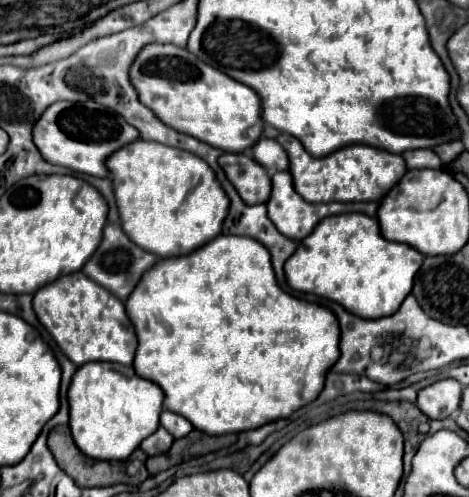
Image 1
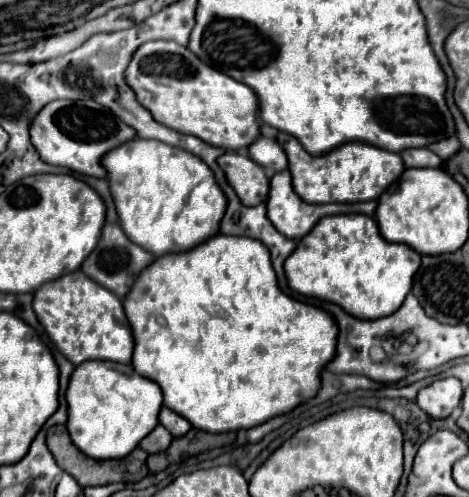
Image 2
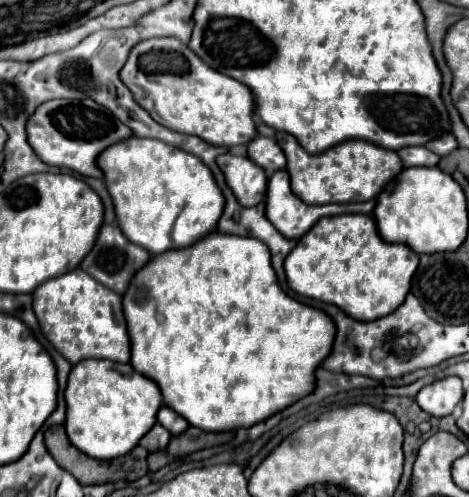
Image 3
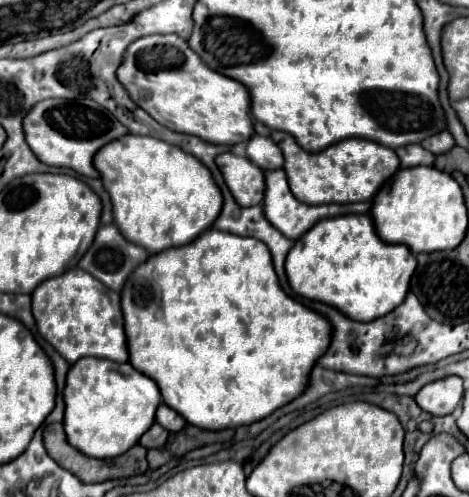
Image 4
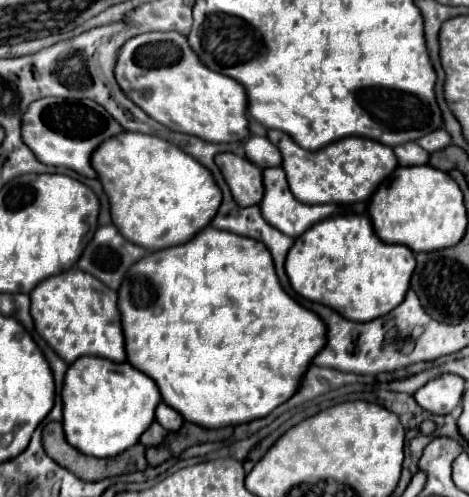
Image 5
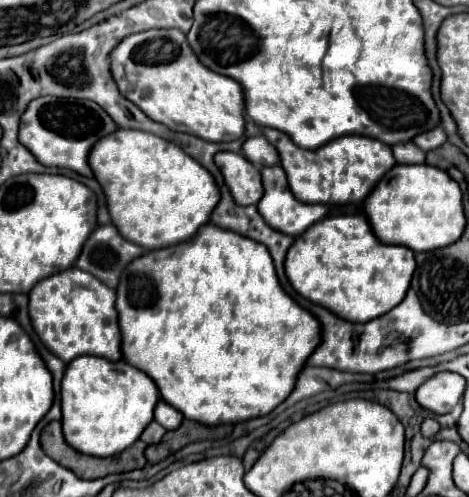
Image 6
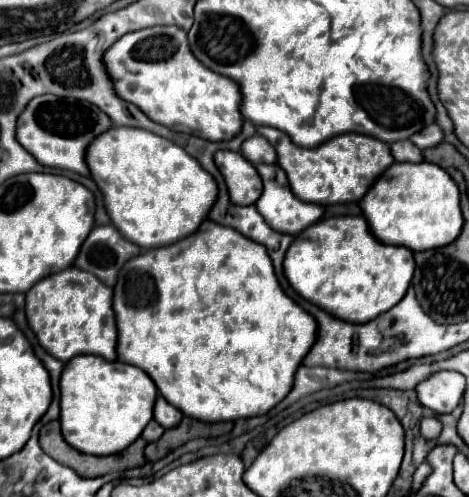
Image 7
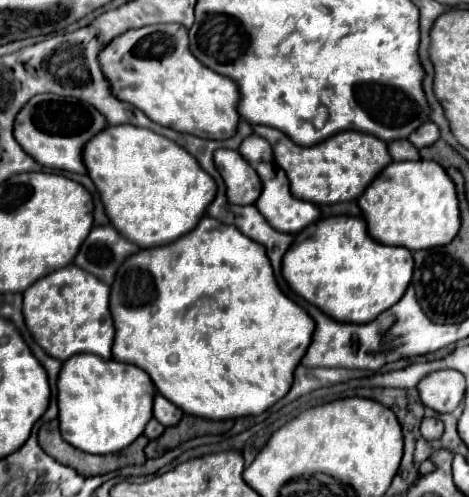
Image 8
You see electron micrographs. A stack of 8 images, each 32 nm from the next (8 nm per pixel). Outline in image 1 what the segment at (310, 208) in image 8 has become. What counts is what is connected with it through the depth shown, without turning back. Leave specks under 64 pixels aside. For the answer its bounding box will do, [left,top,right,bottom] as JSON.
[268,172,354,240]

